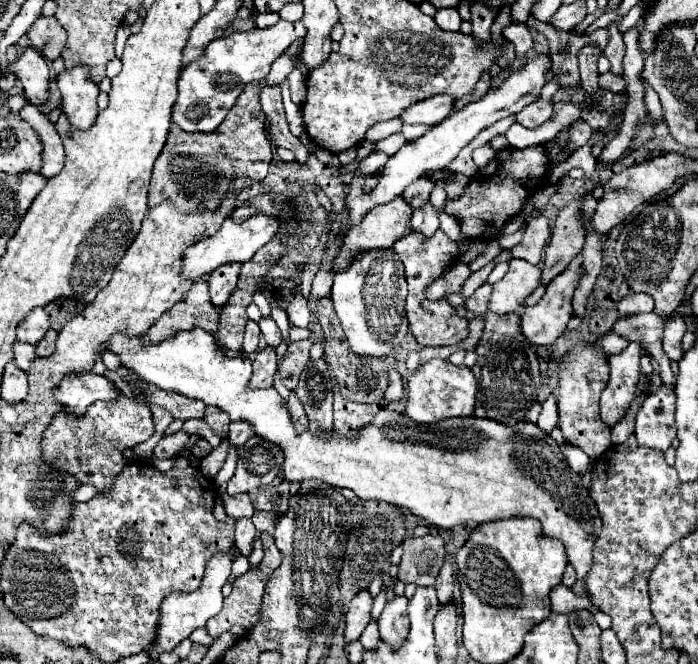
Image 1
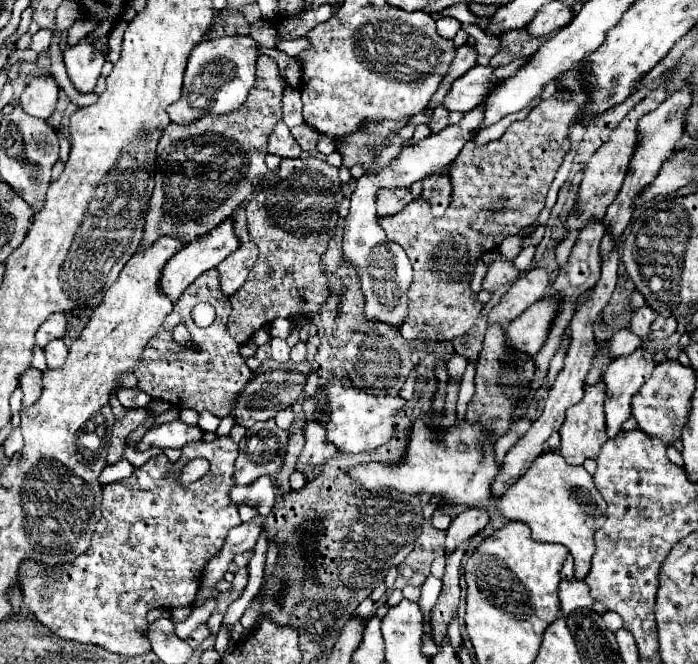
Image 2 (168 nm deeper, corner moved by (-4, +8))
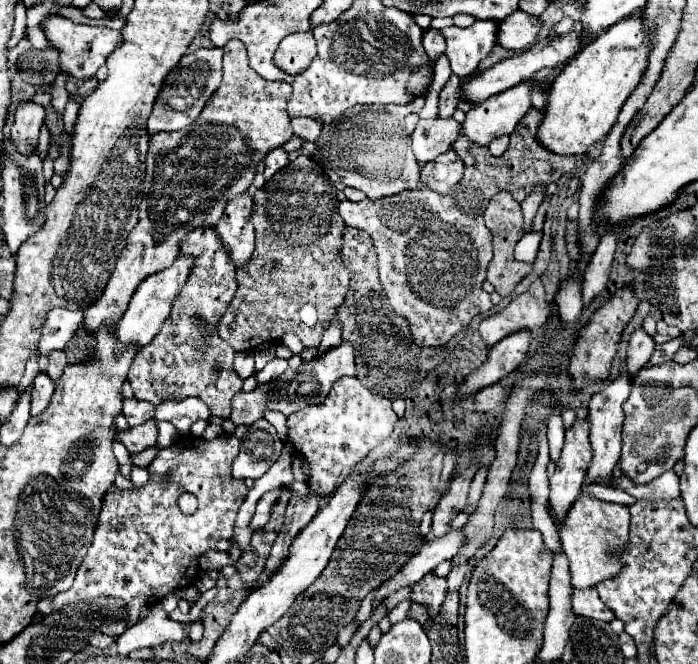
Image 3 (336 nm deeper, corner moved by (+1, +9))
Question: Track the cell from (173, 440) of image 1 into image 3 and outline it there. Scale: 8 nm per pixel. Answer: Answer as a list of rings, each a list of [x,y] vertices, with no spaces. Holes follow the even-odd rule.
[[[148,420],[126,432],[122,432],[122,430],[116,432],[116,438],[126,446],[128,452],[142,452],[144,448],[156,446],[156,436],[158,436],[156,420]]]

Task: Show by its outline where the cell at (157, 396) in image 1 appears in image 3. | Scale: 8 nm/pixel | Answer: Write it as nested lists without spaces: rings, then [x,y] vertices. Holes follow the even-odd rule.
[[[198,228],[186,234],[182,240],[182,252],[196,258],[194,268],[174,300],[168,320],[154,340],[138,350],[132,368],[128,372],[128,382],[132,384],[134,396],[150,404],[160,404],[164,400],[184,400],[188,396],[198,396],[210,406],[212,416],[228,418],[230,400],[242,390],[242,378],[232,366],[234,350],[216,334],[216,324],[226,312],[230,300],[236,292],[236,270],[222,248],[218,236],[212,228]]]

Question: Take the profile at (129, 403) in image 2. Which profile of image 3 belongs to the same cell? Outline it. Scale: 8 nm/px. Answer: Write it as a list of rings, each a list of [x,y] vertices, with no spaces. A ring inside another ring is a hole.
[[[138,398],[126,400],[122,412],[124,412],[130,426],[138,426],[140,422],[154,418],[154,406],[150,402],[144,402],[144,400],[138,400]]]

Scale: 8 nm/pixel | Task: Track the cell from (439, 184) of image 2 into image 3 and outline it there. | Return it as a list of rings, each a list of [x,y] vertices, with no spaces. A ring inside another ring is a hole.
[[[448,150],[440,154],[436,160],[422,166],[420,184],[434,192],[450,194],[450,190],[462,178],[462,172],[464,172],[464,164],[456,158],[454,150]]]

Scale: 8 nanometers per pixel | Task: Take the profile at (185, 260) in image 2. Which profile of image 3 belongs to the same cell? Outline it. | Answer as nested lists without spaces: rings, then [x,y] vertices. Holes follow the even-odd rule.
[[[180,254],[174,260],[174,264],[168,266],[168,270],[160,270],[158,274],[150,274],[148,278],[144,278],[144,282],[140,282],[122,320],[118,322],[118,340],[122,342],[122,346],[126,342],[132,342],[138,348],[142,348],[142,346],[146,346],[146,342],[152,342],[152,338],[158,334],[162,322],[170,314],[174,298],[180,294],[180,288],[186,284],[192,266],[194,266],[194,258],[190,258],[190,254]]]

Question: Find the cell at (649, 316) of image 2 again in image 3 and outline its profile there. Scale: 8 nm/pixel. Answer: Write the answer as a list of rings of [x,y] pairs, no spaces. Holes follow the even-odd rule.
[[[636,328],[628,342],[628,356],[626,356],[626,370],[630,376],[636,376],[640,368],[644,368],[650,360],[650,354],[654,352],[654,340],[650,334],[646,334],[644,328]]]

